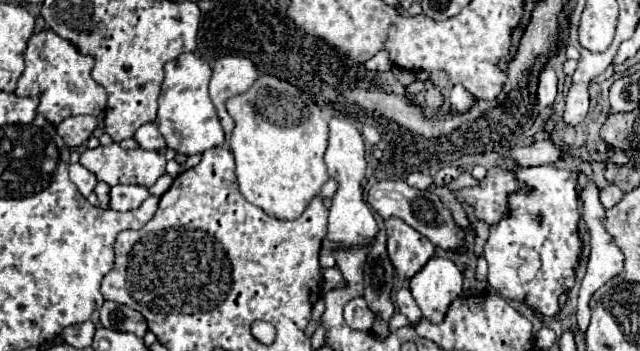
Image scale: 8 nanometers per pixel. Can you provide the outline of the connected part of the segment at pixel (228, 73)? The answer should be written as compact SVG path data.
M221 57L215 61L213 77L209 83L209 95L217 109L217 115L221 119L221 125L227 137L231 135L235 123L225 109L225 101L229 97L249 91L255 79L257 79L257 69L245 57Z

